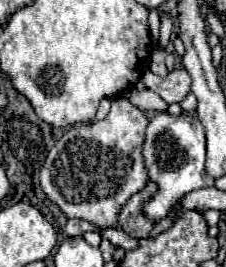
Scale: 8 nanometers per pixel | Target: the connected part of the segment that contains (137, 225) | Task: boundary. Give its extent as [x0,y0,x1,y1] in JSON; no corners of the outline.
[117,185,153,239]

